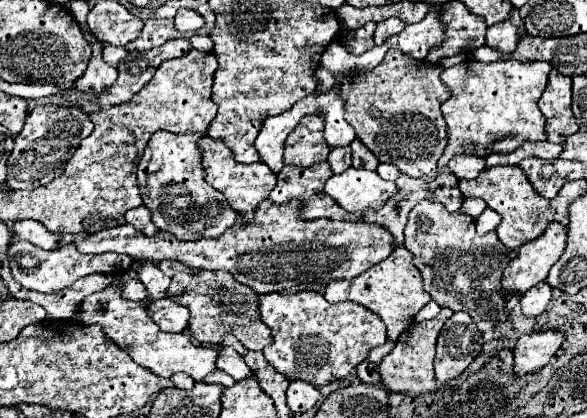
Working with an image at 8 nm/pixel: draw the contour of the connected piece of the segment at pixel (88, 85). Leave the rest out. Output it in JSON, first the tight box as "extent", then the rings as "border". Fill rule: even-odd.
{"extent":[75,26,117,94],"border":[[[81,26],[81,32],[83,32],[85,40],[87,40],[87,42],[91,44],[91,48],[93,48],[93,56],[91,56],[91,62],[89,62],[85,74],[75,82],[75,85],[81,92],[95,90],[97,94],[101,94],[101,92],[104,92],[111,86],[111,82],[117,80],[117,70],[111,68],[111,66],[107,66],[107,64],[103,62],[103,58],[101,58],[101,48],[103,48],[103,44],[101,44],[99,40],[95,40],[93,36],[89,36],[83,26]]]}

